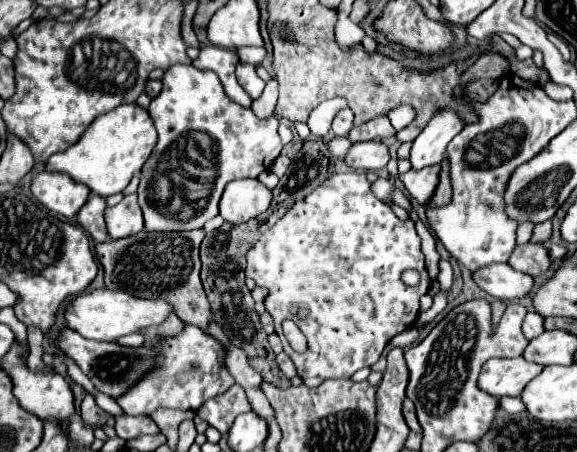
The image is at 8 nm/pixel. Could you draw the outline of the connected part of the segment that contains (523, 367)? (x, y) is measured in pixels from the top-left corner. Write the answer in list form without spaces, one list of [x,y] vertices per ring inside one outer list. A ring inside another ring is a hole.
[[[523,357],[517,359],[489,359],[479,373],[479,389],[495,397],[519,397],[523,385],[531,381],[531,377],[539,375],[543,365],[529,363]]]

